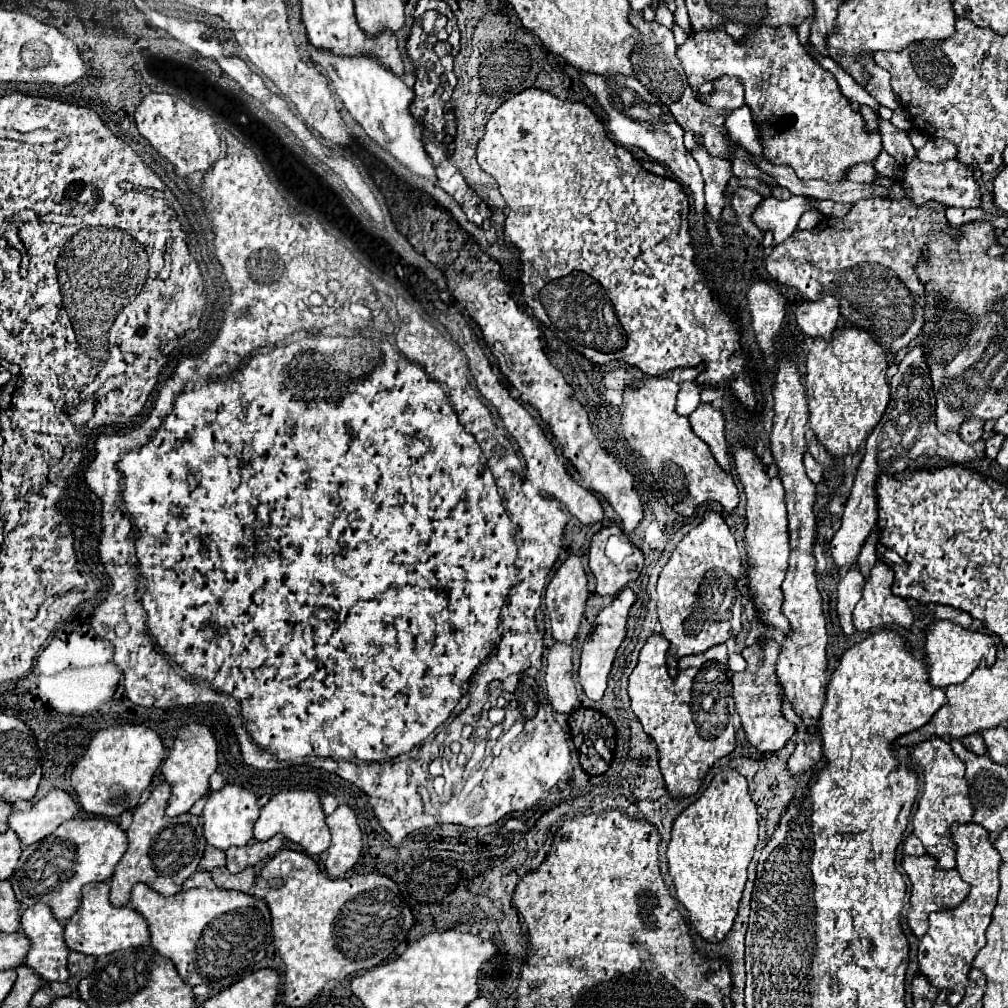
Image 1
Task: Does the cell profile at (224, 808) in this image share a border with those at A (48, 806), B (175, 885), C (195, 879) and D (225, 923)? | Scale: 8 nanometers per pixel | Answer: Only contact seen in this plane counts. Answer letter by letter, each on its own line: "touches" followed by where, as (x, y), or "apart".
A: apart
B: touches (202, 831)
C: apart
D: apart

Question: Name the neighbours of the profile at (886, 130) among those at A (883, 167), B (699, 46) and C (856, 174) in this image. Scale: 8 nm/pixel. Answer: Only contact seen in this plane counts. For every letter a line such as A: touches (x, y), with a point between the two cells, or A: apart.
A: touches (892, 156)
B: touches (881, 139)
C: apart

